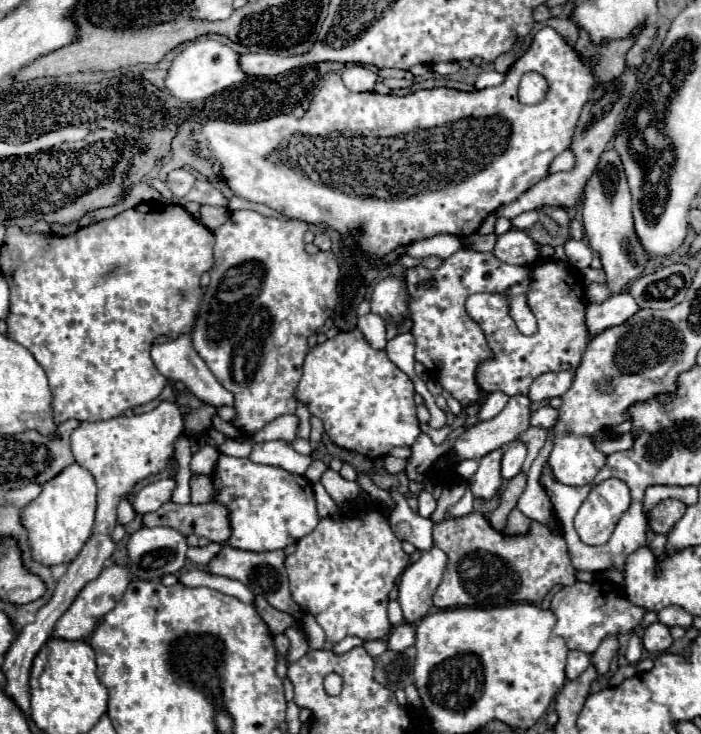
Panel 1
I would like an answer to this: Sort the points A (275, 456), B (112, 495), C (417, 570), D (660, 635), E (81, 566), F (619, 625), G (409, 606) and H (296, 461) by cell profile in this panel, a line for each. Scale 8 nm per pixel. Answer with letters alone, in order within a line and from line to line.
A H
B E
C G
D
F

